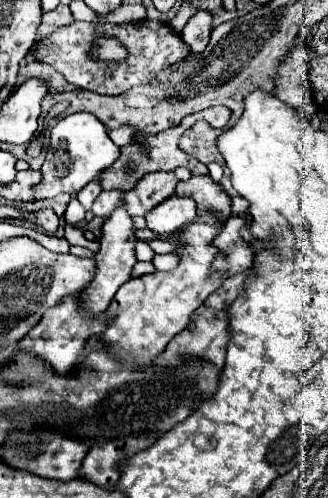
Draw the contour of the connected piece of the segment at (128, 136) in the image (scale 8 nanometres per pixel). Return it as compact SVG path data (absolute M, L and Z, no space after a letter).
M122 125L122 127L114 129L114 131L110 131L110 139L116 141L118 147L122 147L122 145L128 145L128 141L132 141L134 133L136 133L136 129L132 125Z

